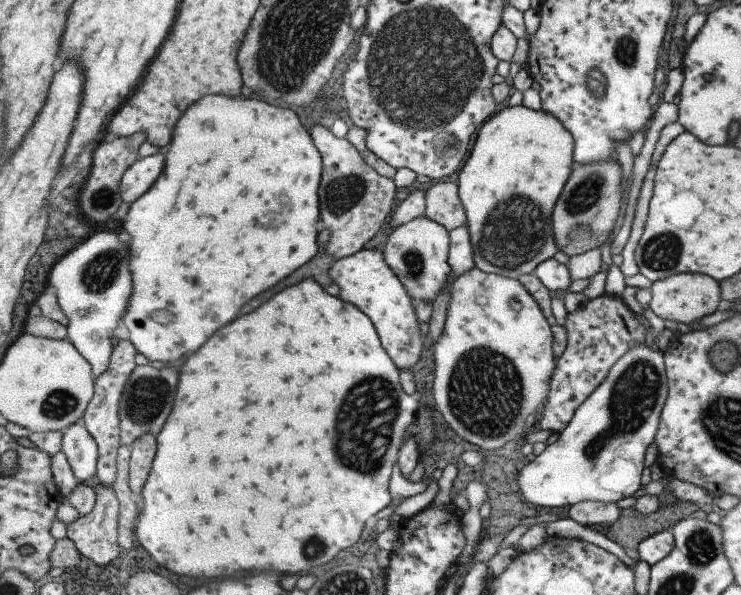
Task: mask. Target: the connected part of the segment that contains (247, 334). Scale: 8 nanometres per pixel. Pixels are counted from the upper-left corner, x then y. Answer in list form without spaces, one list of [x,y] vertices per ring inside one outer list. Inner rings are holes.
[[[303,280],[295,284],[275,294],[255,312],[237,318],[231,326],[221,328],[221,332],[217,332],[217,336],[213,336],[213,340],[209,340],[209,344],[199,350],[199,354],[195,352],[183,364],[173,416],[169,416],[169,424],[165,424],[159,434],[159,452],[153,464],[153,474],[149,476],[140,500],[141,513],[138,516],[136,538],[141,546],[148,553],[151,552],[159,564],[167,566],[175,574],[195,578],[225,578],[255,568],[279,570],[285,574],[311,572],[313,568],[331,562],[339,552],[360,543],[367,520],[385,506],[396,503],[390,493],[391,472],[407,438],[405,430],[411,426],[411,433],[418,424],[421,394],[415,392],[409,395],[403,390],[399,369],[393,357],[389,356],[376,324],[373,324],[369,315],[340,296],[331,296],[317,280]],[[377,432],[381,434],[381,446],[361,446],[371,444],[377,438]]]

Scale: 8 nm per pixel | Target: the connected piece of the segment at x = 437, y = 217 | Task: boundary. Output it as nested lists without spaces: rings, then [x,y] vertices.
[[[439,182],[427,190],[426,215],[451,232],[468,224],[468,213],[460,197],[460,185]]]

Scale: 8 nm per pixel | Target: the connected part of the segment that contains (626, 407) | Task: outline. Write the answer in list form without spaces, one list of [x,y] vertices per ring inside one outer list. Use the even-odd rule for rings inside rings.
[[[648,342],[632,346],[612,366],[607,380],[576,410],[571,424],[559,434],[558,439],[523,467],[517,484],[526,498],[524,502],[529,506],[532,503],[540,507],[563,506],[568,509],[581,501],[615,503],[635,496],[643,484],[645,454],[659,432],[669,391],[664,352],[649,348]]]

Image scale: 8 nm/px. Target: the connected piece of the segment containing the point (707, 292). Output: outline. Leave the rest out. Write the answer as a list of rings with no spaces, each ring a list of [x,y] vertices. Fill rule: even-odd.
[[[681,273],[652,283],[650,287],[652,300],[648,306],[661,319],[691,324],[709,314],[715,314],[724,304],[717,280],[703,273]]]

